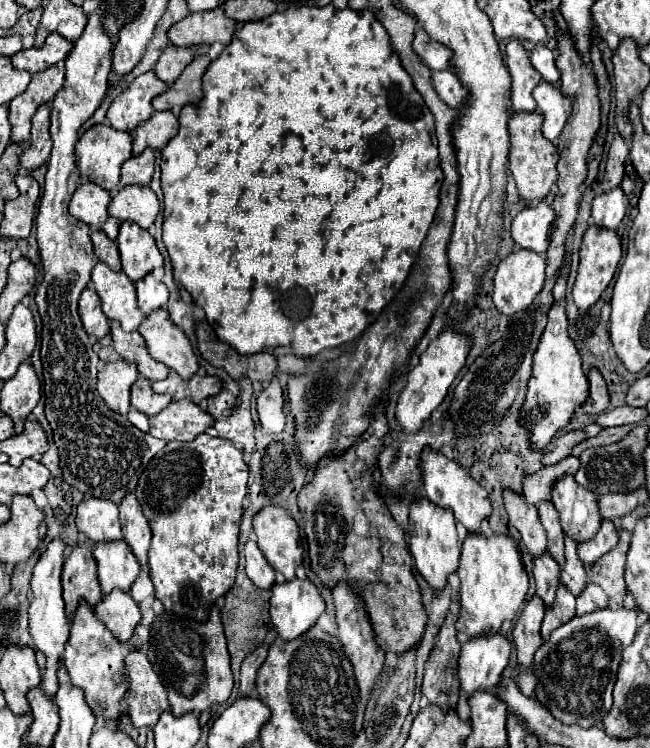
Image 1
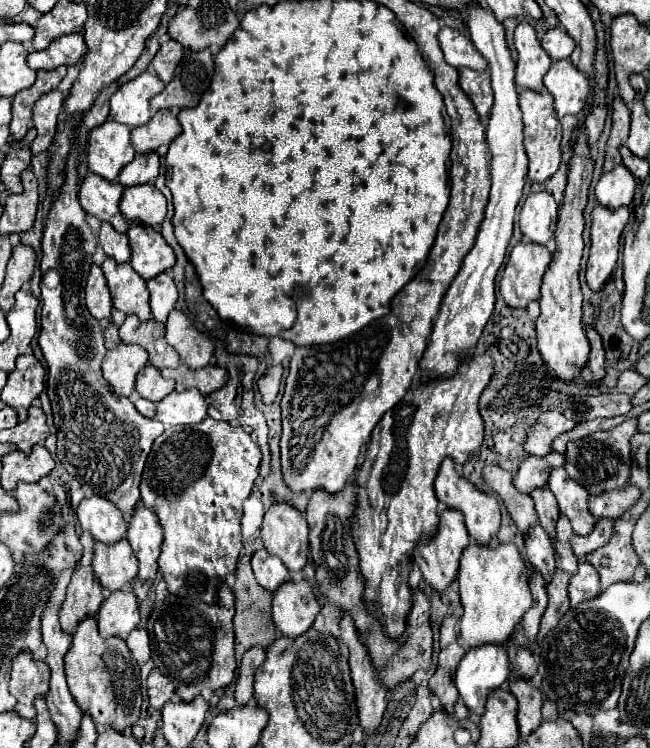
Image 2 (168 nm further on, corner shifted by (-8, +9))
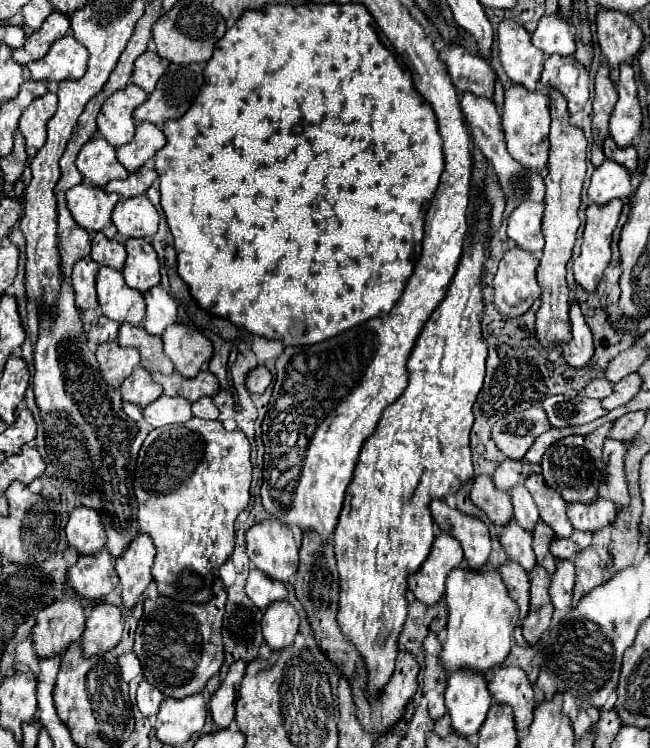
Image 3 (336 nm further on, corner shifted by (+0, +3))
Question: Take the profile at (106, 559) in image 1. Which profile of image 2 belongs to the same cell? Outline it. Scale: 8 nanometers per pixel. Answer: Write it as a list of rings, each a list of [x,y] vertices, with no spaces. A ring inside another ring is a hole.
[[[125,539],[113,545],[95,543],[91,567],[101,587],[109,591],[125,589],[137,575],[135,555],[131,555],[131,545]]]

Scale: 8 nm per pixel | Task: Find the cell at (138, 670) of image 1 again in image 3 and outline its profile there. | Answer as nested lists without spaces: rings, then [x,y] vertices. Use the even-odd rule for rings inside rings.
[[[143,679],[143,681],[139,683],[139,689],[137,689],[137,705],[139,705],[139,711],[141,711],[145,717],[157,715],[161,701],[163,701],[163,695],[159,693],[159,689],[155,689],[151,683],[147,683],[147,681]]]

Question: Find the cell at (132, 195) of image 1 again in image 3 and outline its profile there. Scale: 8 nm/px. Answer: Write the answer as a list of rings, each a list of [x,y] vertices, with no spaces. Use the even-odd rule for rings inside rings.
[[[147,195],[141,197],[129,197],[115,205],[113,209],[113,223],[121,237],[147,237],[157,233],[159,225],[159,213],[147,199]]]

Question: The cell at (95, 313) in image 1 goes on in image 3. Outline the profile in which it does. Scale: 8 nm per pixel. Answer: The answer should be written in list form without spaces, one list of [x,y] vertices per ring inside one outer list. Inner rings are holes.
[[[85,257],[85,259],[77,261],[75,267],[73,267],[71,283],[73,283],[73,289],[75,289],[75,303],[77,303],[79,311],[99,307],[97,291],[95,291],[97,271],[99,271],[99,265],[91,257]]]

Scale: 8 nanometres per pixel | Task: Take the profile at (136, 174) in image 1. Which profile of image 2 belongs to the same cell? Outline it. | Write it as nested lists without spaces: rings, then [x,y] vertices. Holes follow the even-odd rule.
[[[143,153],[135,155],[135,159],[123,167],[119,173],[119,183],[123,187],[133,187],[133,185],[143,185],[143,183],[153,183],[159,175],[159,155],[153,153]]]

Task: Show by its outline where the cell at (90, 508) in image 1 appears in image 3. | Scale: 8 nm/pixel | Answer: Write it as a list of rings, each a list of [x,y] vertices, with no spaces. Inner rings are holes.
[[[75,507],[69,515],[67,527],[67,541],[71,547],[75,547],[81,555],[97,553],[105,547],[107,535],[103,533],[103,523],[97,511],[87,507]]]

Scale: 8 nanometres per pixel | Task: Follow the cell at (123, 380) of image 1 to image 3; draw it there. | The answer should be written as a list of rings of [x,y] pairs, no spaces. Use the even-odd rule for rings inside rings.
[[[109,341],[97,347],[97,361],[103,381],[109,387],[119,389],[127,375],[139,365],[139,351],[135,347],[121,347],[117,341]]]

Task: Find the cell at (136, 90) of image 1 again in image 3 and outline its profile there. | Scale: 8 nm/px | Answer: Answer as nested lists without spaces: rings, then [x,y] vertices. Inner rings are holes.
[[[129,83],[125,89],[115,91],[101,107],[97,117],[99,133],[115,147],[121,147],[133,139],[135,119],[133,111],[139,103],[145,103],[147,93],[137,85]]]

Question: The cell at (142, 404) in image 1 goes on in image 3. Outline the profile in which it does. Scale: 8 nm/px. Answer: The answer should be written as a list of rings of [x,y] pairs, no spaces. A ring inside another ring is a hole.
[[[137,367],[121,385],[121,397],[123,401],[129,401],[129,403],[135,403],[139,407],[147,407],[149,403],[153,403],[159,395],[163,395],[163,389],[161,385],[157,385],[149,371],[143,369],[143,367]]]

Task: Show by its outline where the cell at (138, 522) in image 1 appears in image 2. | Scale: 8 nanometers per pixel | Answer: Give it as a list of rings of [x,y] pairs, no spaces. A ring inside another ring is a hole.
[[[139,503],[135,515],[129,521],[127,541],[139,561],[139,581],[151,581],[157,573],[157,559],[163,543],[163,529],[155,519],[155,513]]]

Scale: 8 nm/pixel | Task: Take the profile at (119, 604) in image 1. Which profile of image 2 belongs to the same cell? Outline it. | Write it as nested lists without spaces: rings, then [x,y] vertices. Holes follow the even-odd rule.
[[[113,591],[99,607],[97,625],[101,637],[127,639],[127,635],[137,627],[137,623],[139,623],[139,609],[133,591]]]

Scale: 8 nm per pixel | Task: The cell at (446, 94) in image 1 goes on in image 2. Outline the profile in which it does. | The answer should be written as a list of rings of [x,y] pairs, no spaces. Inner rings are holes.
[[[459,69],[459,85],[465,95],[473,101],[481,121],[489,119],[493,107],[493,91],[489,81],[489,71],[473,71],[473,69]]]

